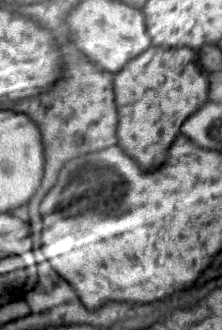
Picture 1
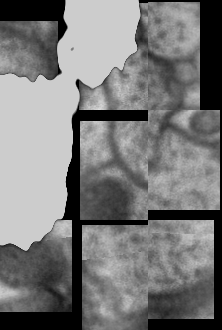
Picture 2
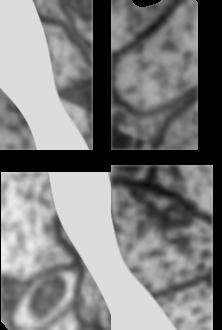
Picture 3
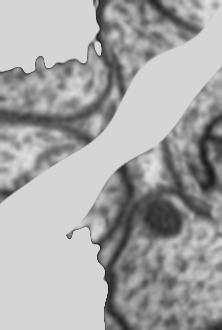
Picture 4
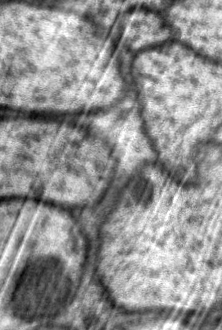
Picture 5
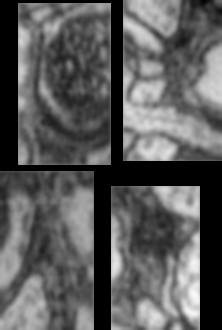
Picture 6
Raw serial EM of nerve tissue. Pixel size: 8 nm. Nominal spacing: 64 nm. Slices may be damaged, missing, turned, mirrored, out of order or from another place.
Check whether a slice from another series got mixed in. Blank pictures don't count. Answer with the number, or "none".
6

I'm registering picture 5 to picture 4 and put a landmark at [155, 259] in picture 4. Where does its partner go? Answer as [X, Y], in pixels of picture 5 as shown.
[133, 232]

